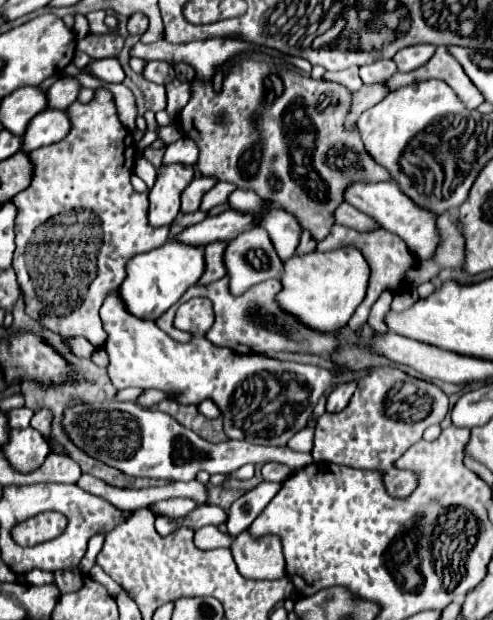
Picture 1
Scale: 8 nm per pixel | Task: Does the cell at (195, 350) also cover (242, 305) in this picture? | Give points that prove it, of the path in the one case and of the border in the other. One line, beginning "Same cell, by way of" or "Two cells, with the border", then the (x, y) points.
Two cells, with the border (209, 299), (213, 303), (215, 322), (205, 336), (207, 340), (210, 340), (210, 343), (216, 344), (218, 347), (230, 348), (234, 352)

